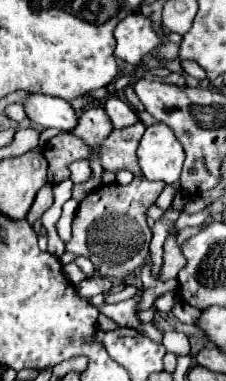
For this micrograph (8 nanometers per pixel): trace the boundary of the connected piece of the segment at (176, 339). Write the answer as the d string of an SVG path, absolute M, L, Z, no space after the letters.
M165 332L163 334L162 344L167 352L172 352L176 356L186 356L190 352L188 336L182 332Z

